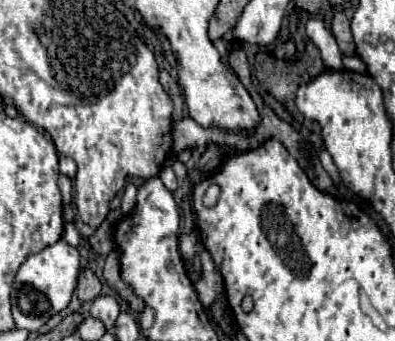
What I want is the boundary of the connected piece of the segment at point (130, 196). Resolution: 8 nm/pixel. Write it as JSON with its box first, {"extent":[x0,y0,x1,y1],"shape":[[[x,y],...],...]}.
{"extent":[122,183,136,215],"shape":[[[132,183],[126,185],[126,191],[124,191],[124,197],[122,197],[122,215],[130,215],[134,213],[134,207],[136,207],[136,187]]]}

